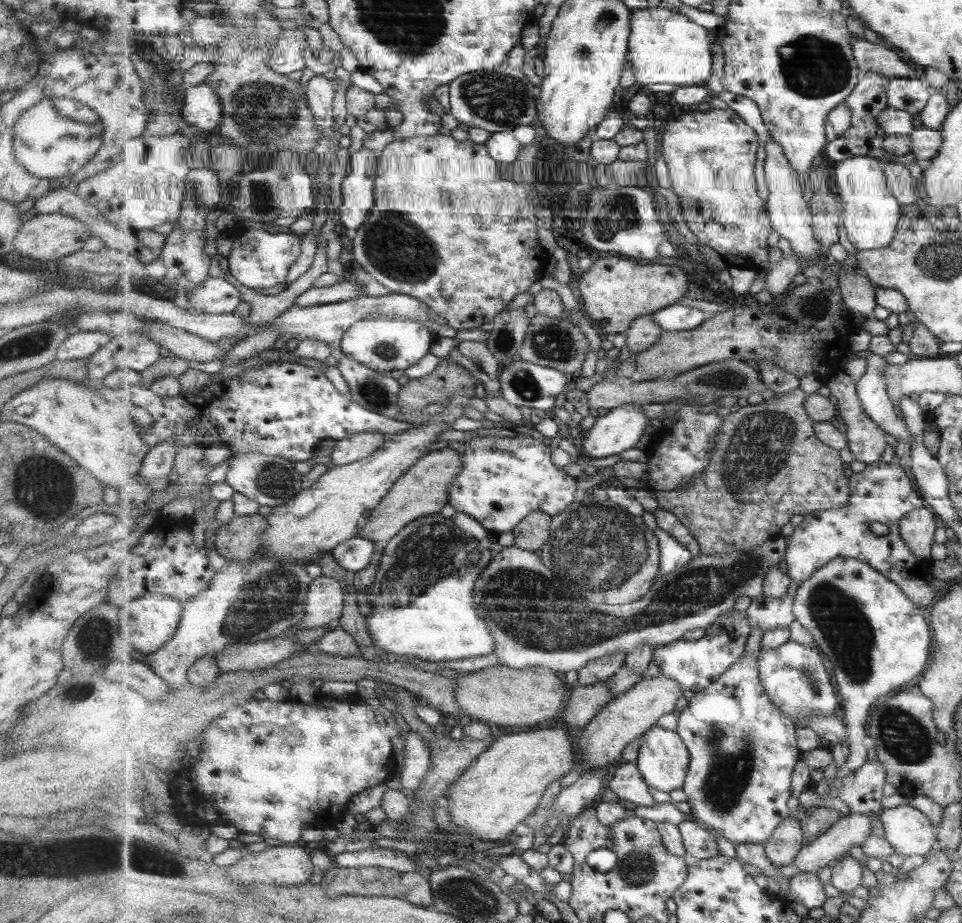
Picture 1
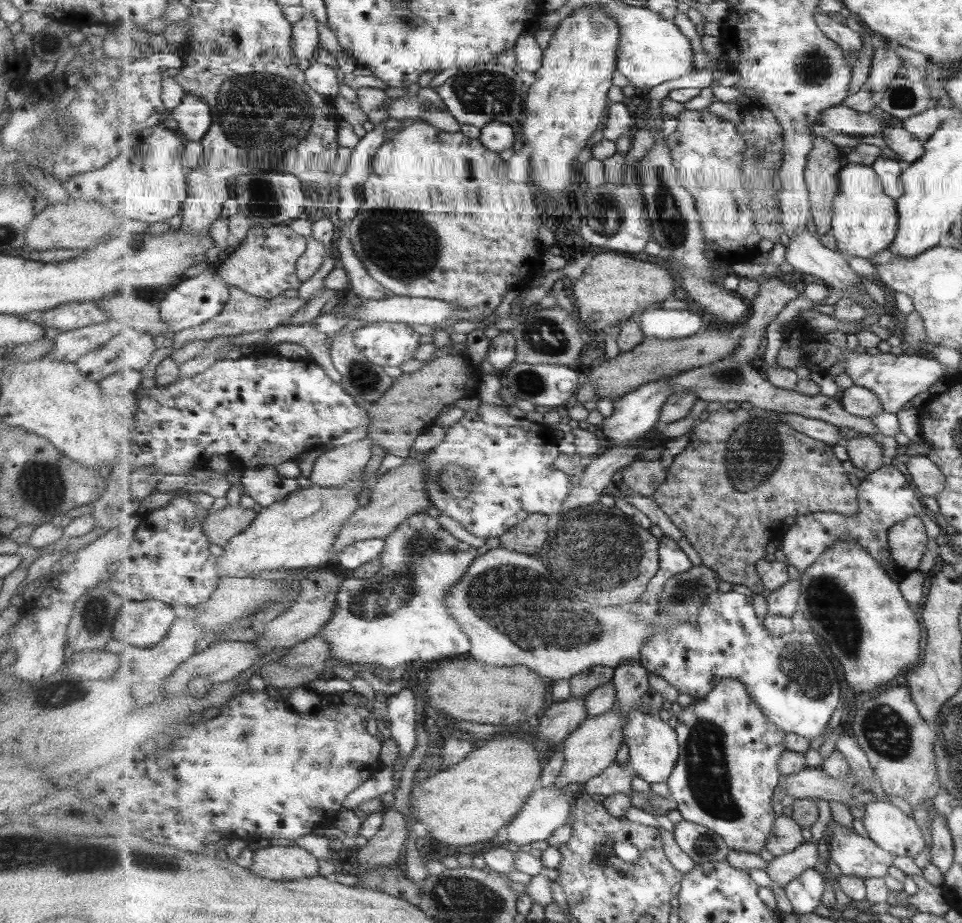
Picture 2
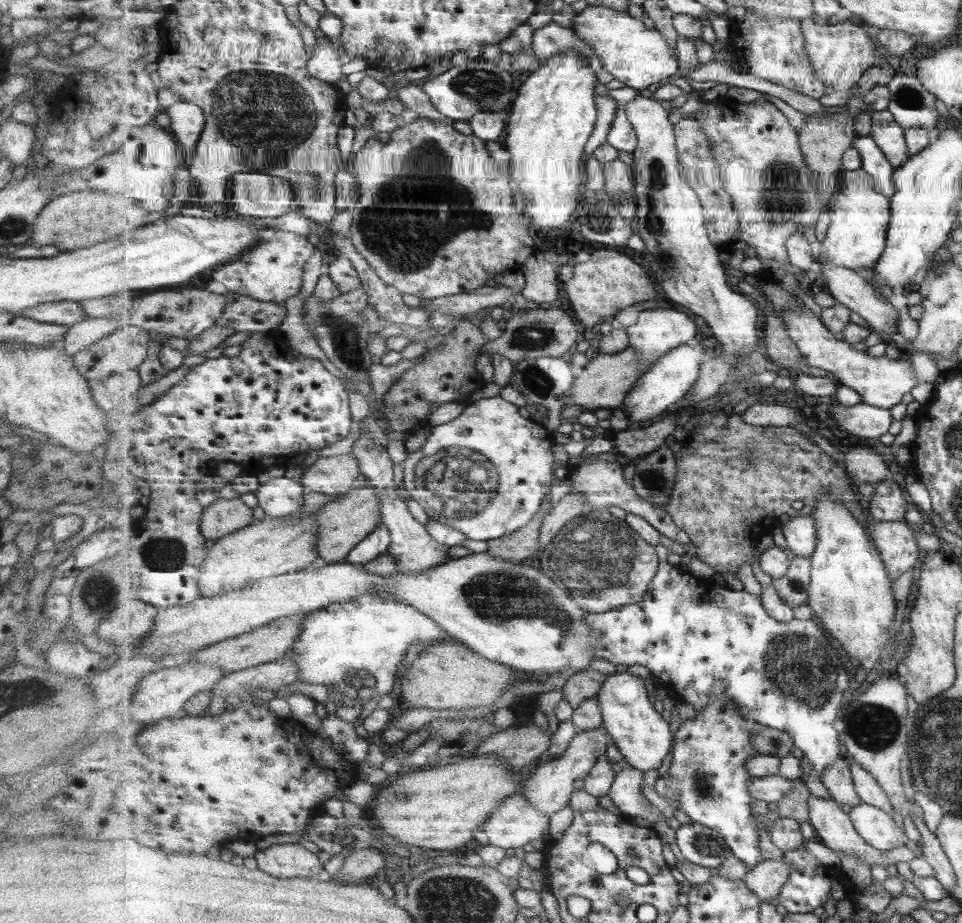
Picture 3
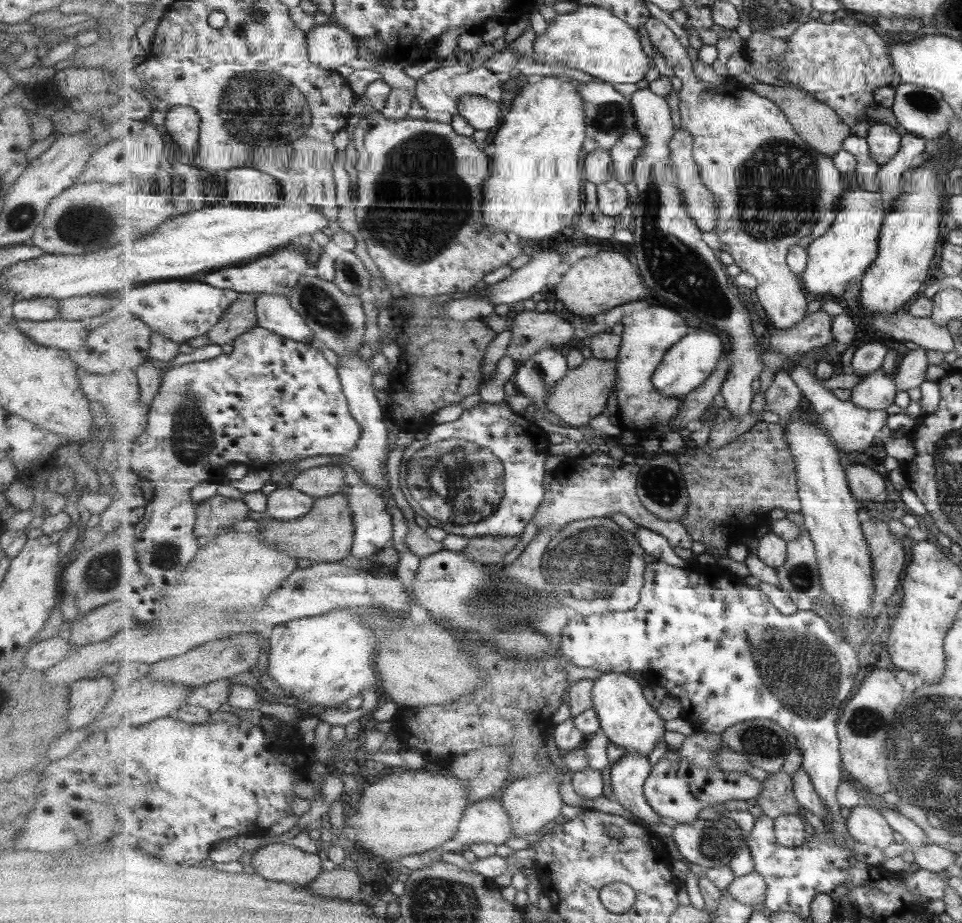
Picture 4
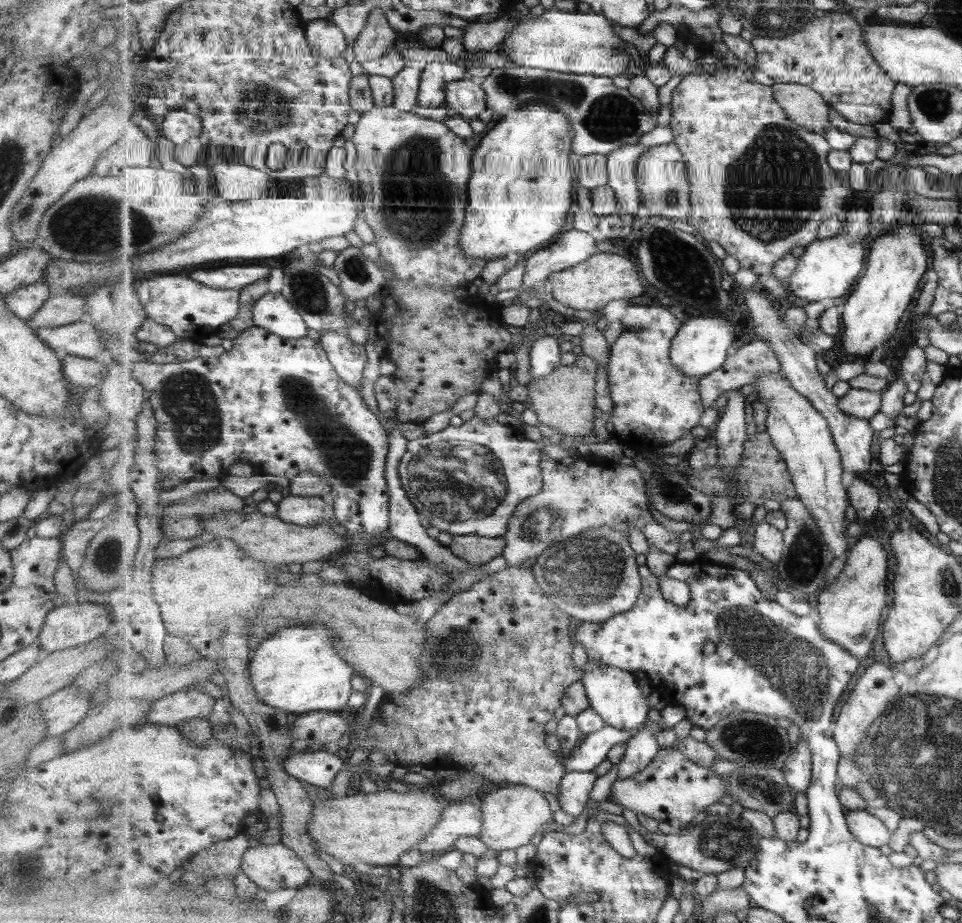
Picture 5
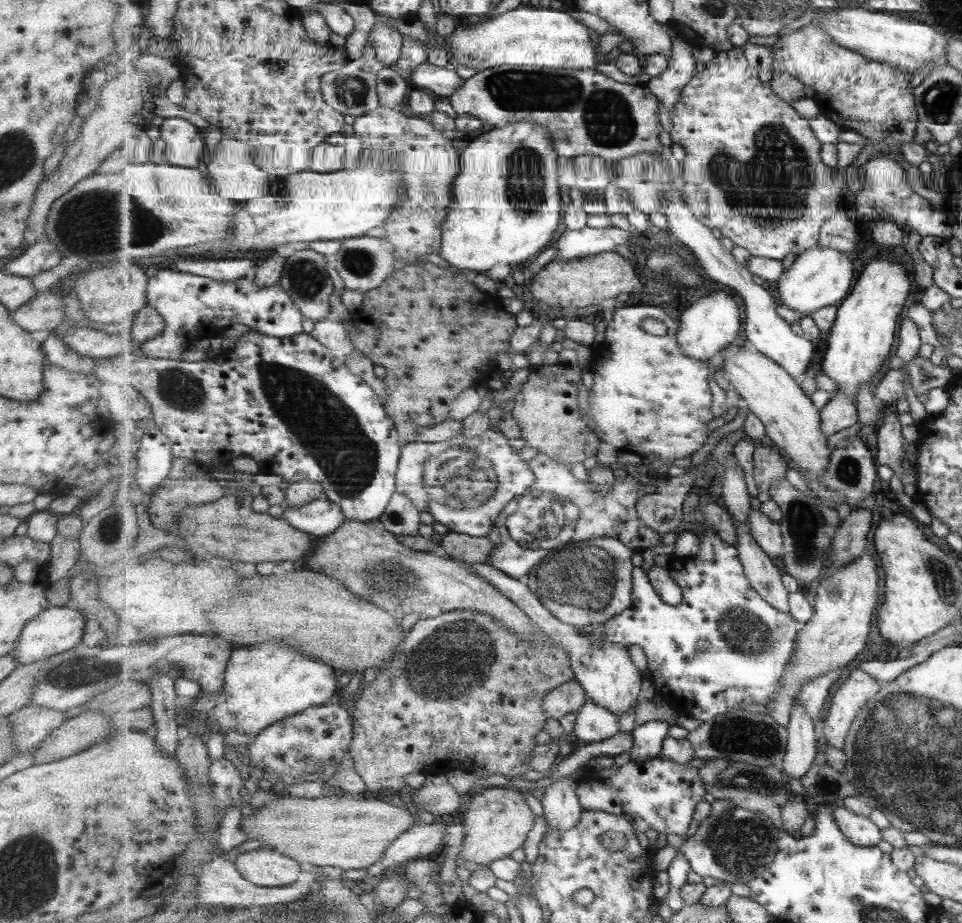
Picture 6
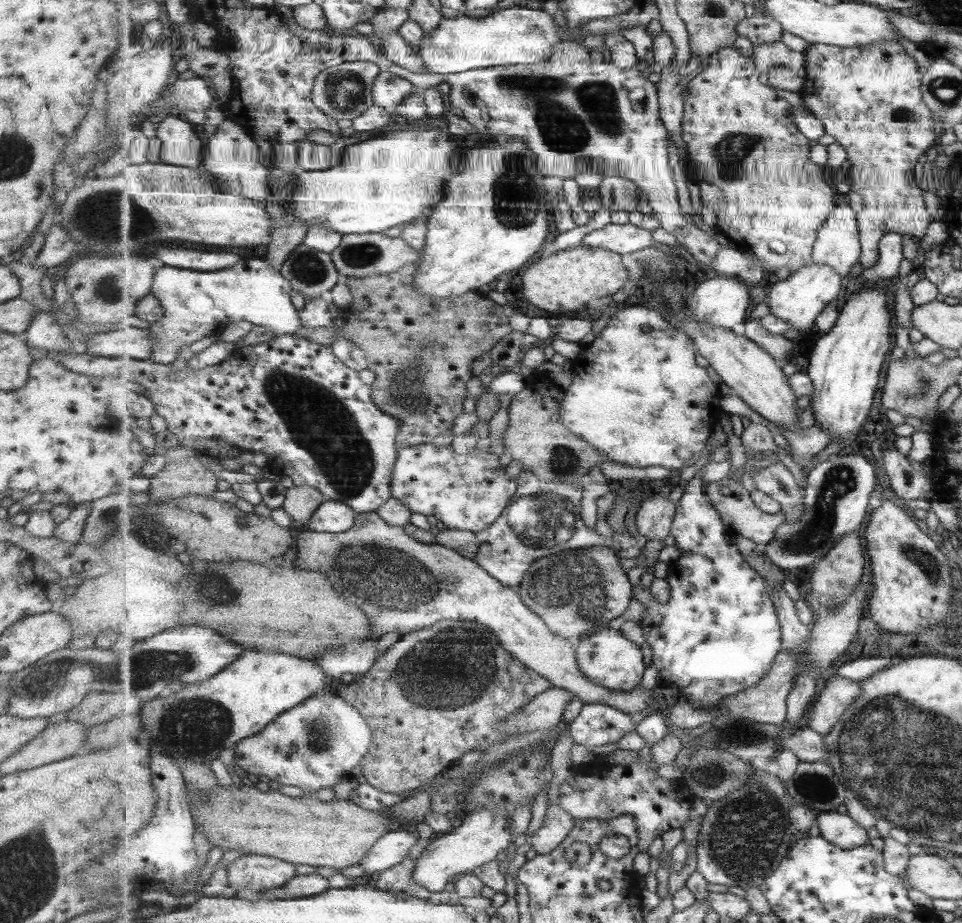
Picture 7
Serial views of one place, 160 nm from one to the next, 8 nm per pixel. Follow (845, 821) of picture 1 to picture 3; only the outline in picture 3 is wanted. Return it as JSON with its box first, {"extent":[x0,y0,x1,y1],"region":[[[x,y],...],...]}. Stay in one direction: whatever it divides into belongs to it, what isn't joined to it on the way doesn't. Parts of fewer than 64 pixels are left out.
{"extent":[744,860,790,902],"region":[[[763,860],[755,868],[750,869],[744,881],[748,887],[761,898],[769,902],[778,898],[784,882],[789,880],[790,864],[782,860]]]}

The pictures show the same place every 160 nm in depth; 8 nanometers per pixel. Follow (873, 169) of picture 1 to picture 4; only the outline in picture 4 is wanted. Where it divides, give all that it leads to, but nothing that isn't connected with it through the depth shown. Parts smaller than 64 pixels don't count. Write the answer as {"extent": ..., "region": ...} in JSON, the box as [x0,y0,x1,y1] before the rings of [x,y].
{"extent":[802,191,888,298],"region":[[[847,191],[842,197],[841,205],[832,229],[825,235],[813,238],[813,241],[807,247],[809,262],[807,270],[802,273],[802,282],[805,288],[811,294],[819,294],[820,297],[827,298],[836,291],[844,292],[849,284],[855,285],[859,282],[862,285],[861,276],[865,276],[869,267],[875,262],[880,251],[880,232],[884,225],[884,220],[888,211],[885,209],[884,197],[881,191]]]}

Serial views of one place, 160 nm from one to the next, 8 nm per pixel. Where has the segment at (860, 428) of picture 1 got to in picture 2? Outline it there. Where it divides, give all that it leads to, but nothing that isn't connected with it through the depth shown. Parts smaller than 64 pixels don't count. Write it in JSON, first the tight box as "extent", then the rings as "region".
{"extent":[846,437,885,474],"region":[[[855,437],[846,442],[850,462],[869,474],[883,468],[885,463],[884,452],[881,446],[870,437]]]}

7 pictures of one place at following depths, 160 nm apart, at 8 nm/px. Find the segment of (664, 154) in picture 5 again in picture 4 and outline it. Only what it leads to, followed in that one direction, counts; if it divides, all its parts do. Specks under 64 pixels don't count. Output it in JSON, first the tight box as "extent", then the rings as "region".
{"extent":[671,126,719,232],"region":[[[680,126],[679,131],[671,140],[671,163],[677,173],[679,188],[685,200],[685,207],[689,209],[689,217],[697,222],[703,232],[715,232],[719,224],[719,209],[717,198],[705,185],[701,177],[701,168],[693,157],[695,138],[687,128]]]}

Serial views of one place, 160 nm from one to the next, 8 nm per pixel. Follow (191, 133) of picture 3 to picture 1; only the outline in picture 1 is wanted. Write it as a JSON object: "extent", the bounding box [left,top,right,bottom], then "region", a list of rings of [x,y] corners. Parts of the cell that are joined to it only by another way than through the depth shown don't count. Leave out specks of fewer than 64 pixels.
{"extent":[183,82,223,135],"region":[[[204,82],[197,86],[188,86],[184,92],[183,118],[188,126],[209,135],[223,120],[223,107],[212,86]]]}

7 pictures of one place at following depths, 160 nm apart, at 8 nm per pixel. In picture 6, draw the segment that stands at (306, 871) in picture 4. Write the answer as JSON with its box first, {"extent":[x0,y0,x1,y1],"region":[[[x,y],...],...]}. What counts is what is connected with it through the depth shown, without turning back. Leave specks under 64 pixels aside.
{"extent":[234,848,304,887],"region":[[[271,848],[239,854],[234,863],[243,878],[262,887],[289,886],[299,880],[304,869],[293,857]]]}

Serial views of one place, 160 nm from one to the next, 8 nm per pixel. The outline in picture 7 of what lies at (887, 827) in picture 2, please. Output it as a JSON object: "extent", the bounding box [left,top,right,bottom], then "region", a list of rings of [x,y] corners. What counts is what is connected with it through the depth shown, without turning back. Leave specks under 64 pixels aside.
{"extent":[817,809,869,849],"region":[[[843,809],[819,814],[817,823],[820,836],[832,841],[839,848],[855,849],[864,844],[869,845],[867,828],[857,824]]]}

